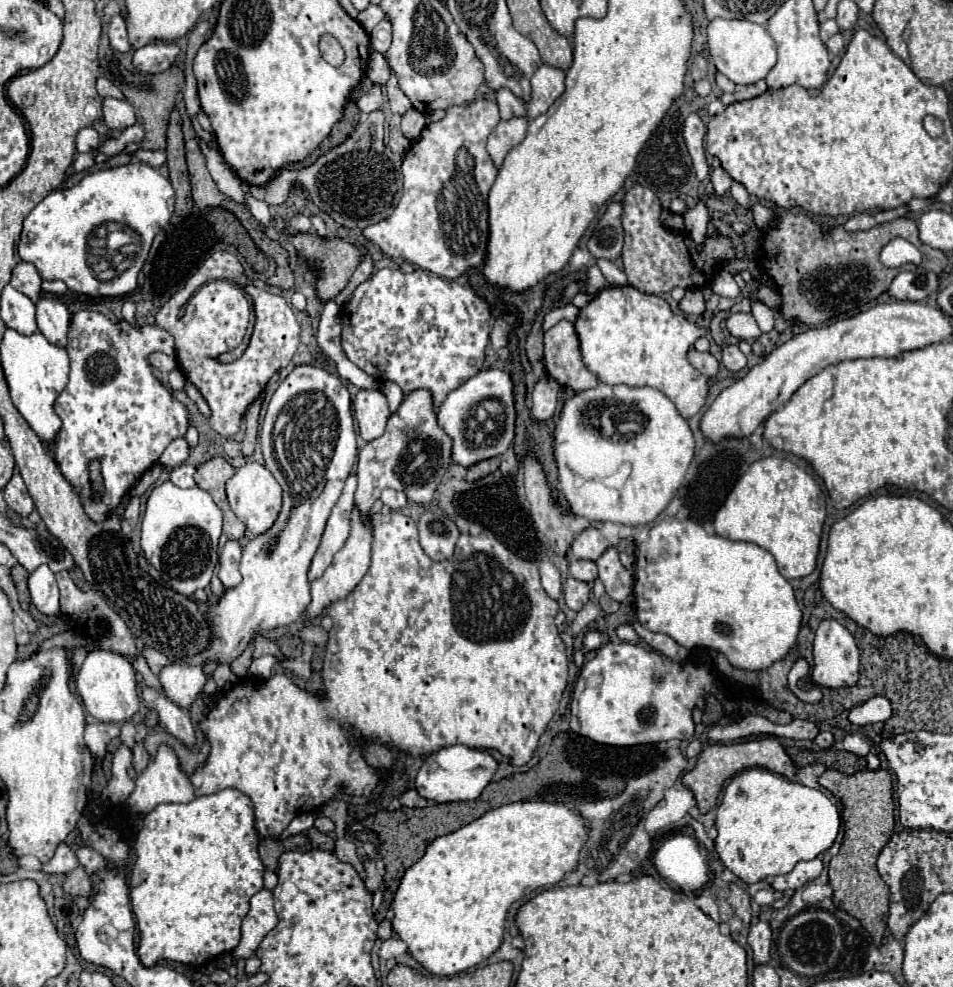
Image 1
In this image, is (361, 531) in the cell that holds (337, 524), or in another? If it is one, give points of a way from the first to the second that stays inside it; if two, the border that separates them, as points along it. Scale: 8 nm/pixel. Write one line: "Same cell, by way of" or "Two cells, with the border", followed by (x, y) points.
Two cells, with the border (310, 581), (320, 578), (324, 574), (326, 568), (332, 563), (336, 552), (342, 549), (346, 540), (350, 537), (351, 515), (355, 507)

